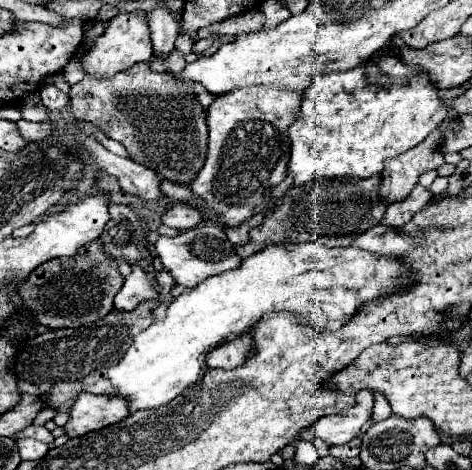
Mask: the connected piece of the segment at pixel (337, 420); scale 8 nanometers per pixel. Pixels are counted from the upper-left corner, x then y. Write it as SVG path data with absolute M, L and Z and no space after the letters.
M361 390L357 394L357 404L351 410L323 416L309 430L301 432L301 440L323 438L329 446L345 444L359 434L361 426L371 418L371 414L373 414L373 392Z

